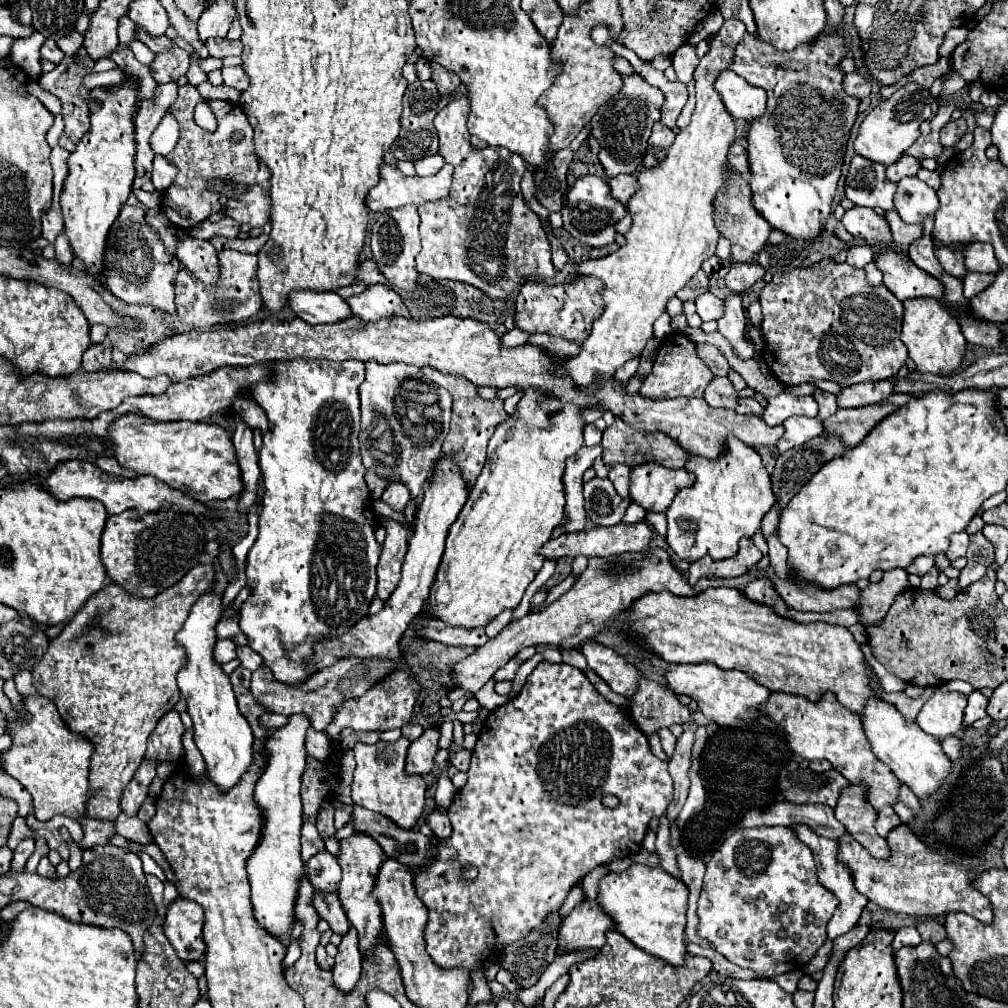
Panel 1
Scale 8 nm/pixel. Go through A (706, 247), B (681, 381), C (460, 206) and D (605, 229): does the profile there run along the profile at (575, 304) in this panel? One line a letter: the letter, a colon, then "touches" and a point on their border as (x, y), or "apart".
A: touches (601, 298)
B: apart
C: touches (529, 280)
D: apart

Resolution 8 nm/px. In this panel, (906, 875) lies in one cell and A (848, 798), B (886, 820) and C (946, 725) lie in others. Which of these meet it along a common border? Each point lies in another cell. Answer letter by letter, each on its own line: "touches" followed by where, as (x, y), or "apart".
A: touches (868, 851)
B: touches (892, 829)
C: apart

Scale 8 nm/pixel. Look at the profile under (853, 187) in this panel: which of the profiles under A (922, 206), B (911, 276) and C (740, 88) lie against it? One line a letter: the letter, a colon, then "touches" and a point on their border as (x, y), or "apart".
A: touches (893, 195)
B: apart
C: apart

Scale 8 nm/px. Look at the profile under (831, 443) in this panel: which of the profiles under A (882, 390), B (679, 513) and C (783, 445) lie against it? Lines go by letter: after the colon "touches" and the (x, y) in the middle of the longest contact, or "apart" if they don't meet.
A: apart
B: touches (772, 491)
C: touches (800, 444)

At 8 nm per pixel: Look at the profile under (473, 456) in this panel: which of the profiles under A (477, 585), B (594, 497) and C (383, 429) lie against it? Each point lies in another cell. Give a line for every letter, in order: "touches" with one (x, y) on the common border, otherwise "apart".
A: touches (486, 452)
B: apart
C: touches (451, 405)

